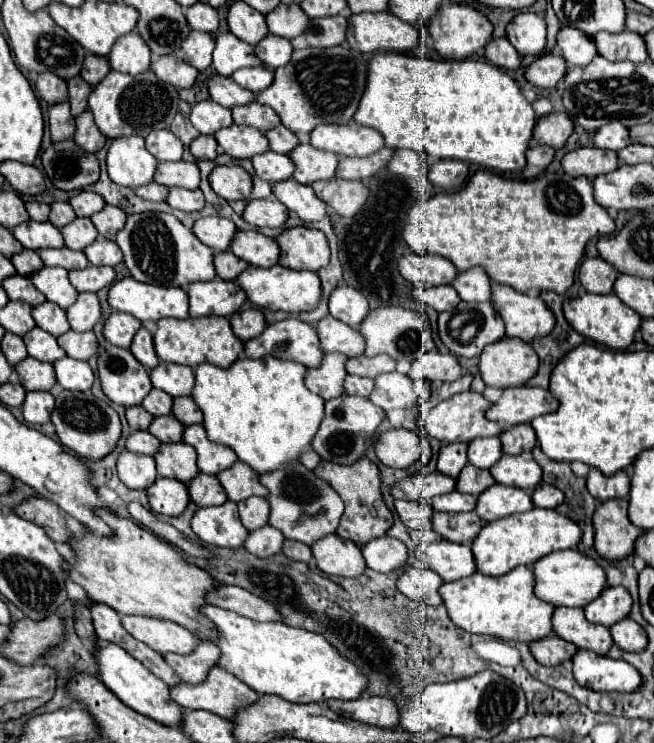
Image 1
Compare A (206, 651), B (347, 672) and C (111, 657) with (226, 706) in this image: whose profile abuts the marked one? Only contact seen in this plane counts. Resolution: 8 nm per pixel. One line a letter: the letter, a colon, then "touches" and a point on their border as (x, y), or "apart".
A: touches (203, 680)
B: touches (239, 679)
C: touches (174, 701)

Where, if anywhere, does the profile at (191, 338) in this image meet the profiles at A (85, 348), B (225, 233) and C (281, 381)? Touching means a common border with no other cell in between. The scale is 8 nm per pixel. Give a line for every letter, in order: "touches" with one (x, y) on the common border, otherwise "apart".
A: apart
B: apart
C: touches (218, 365)

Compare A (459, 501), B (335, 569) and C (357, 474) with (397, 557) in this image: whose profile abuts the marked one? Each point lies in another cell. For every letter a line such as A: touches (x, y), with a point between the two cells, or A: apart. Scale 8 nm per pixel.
A: apart
B: touches (363, 557)
C: touches (372, 539)

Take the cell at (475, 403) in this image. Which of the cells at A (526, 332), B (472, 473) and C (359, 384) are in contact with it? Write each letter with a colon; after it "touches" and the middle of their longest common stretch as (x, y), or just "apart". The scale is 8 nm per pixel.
A: apart
B: apart
C: apart

